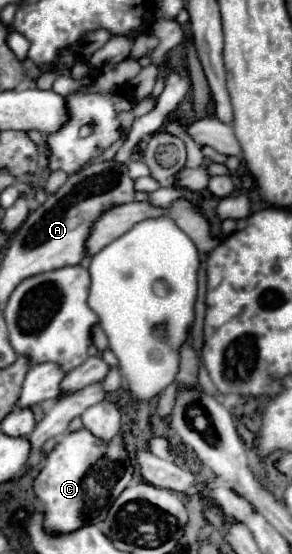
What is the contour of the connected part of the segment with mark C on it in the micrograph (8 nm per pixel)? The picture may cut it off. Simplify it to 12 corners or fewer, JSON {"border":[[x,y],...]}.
{"border":[[66,434],[34,480],[44,528],[92,522],[130,484],[128,452]]}

